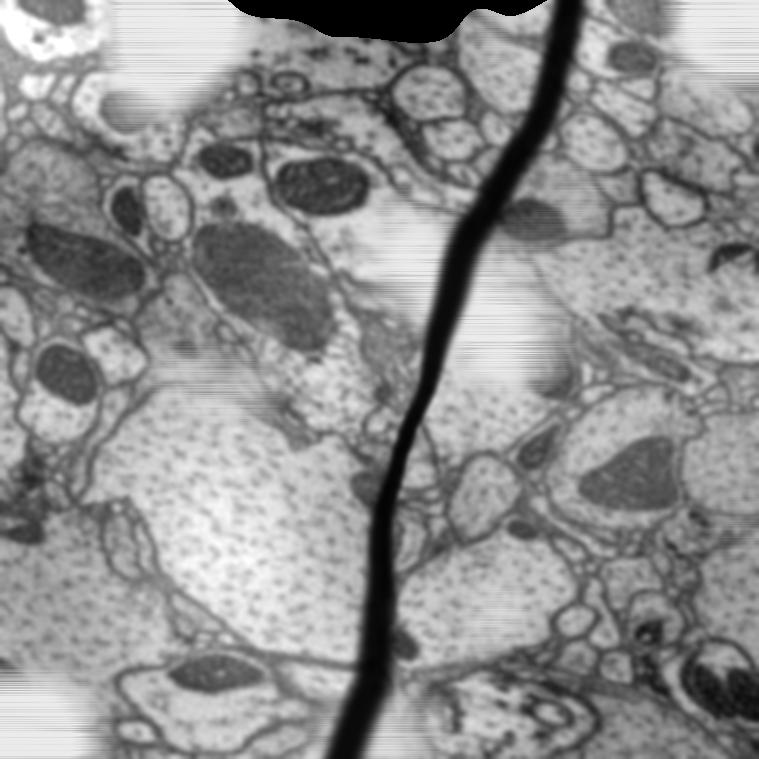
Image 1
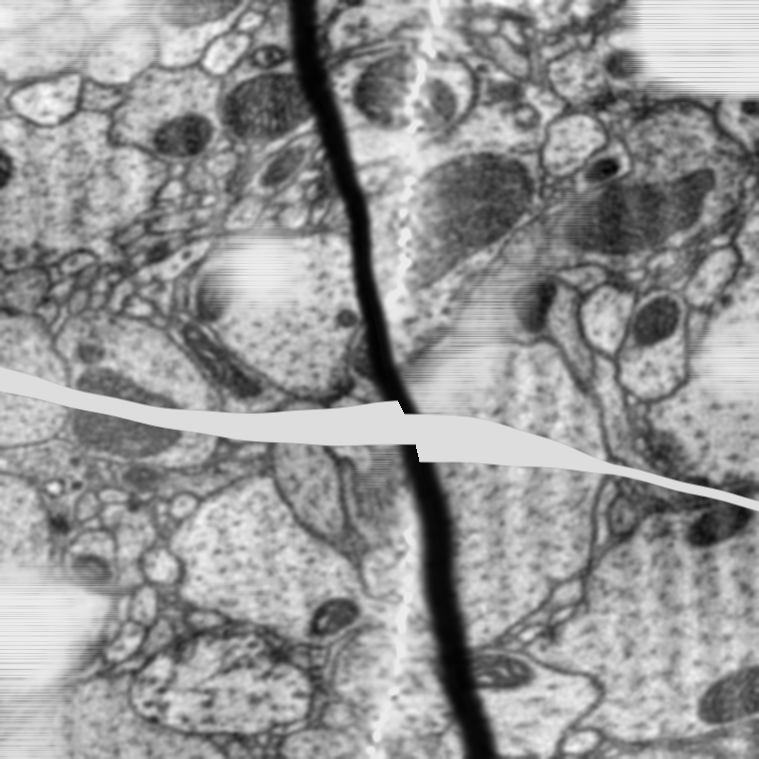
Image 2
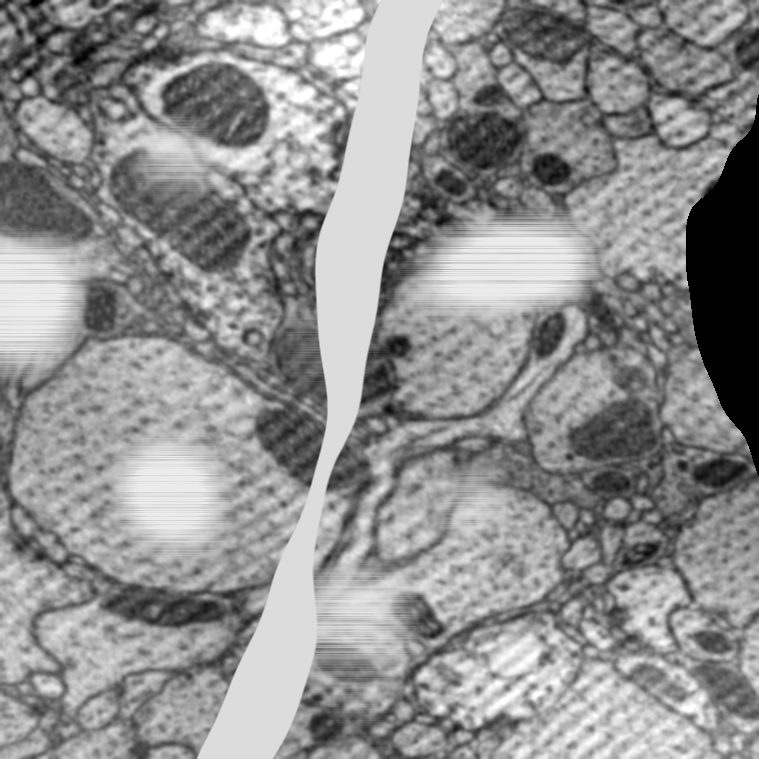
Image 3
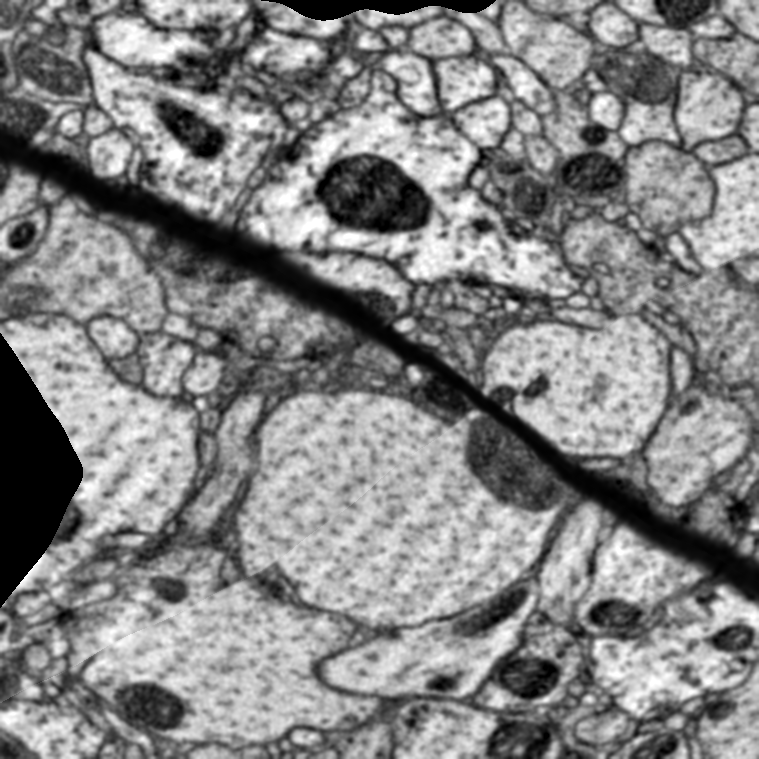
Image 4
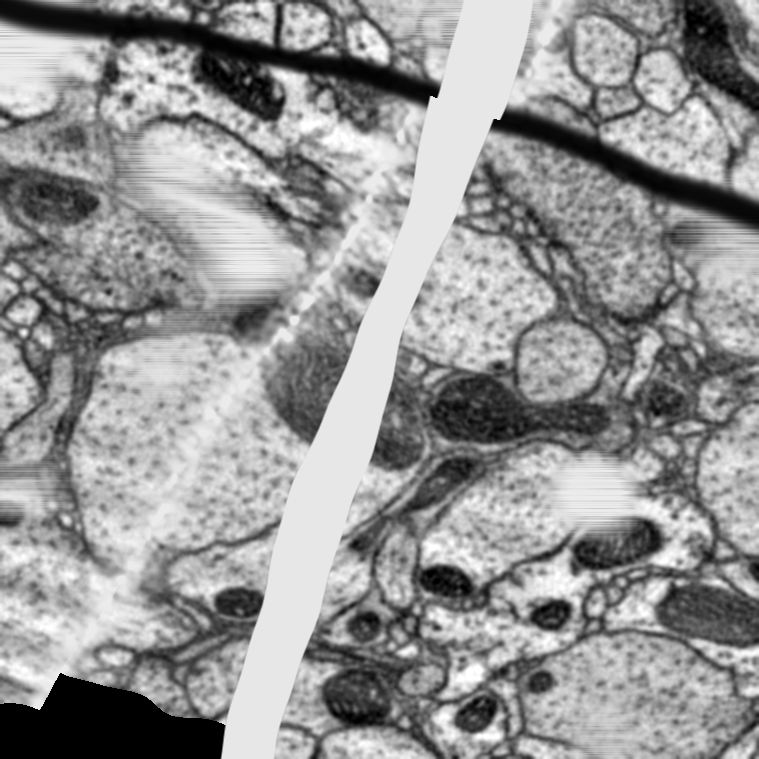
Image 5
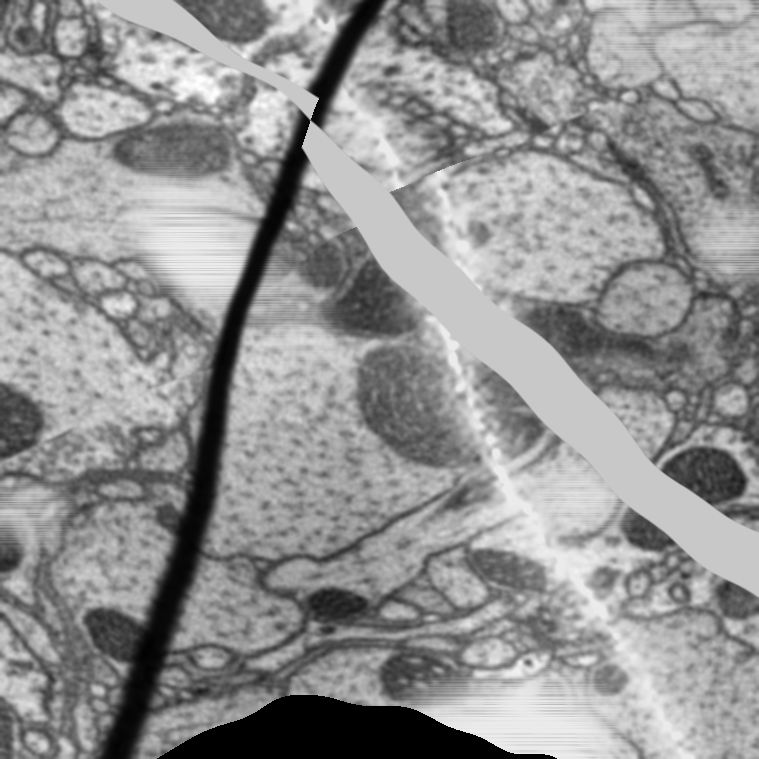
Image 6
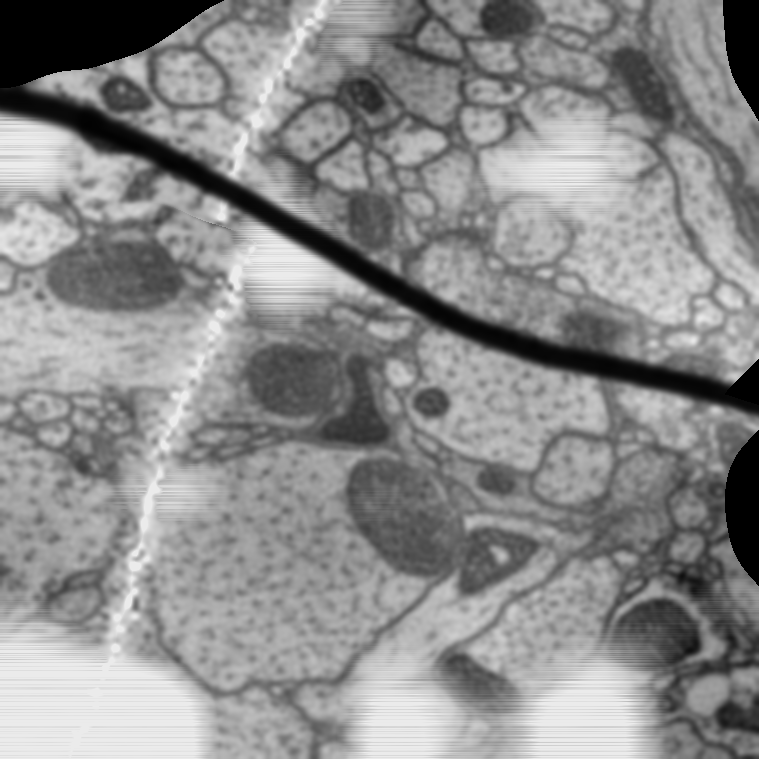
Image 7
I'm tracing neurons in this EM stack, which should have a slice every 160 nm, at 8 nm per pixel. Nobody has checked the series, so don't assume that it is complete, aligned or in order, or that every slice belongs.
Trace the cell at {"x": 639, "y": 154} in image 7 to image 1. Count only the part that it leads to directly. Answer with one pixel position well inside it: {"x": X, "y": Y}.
{"x": 672, "y": 205}

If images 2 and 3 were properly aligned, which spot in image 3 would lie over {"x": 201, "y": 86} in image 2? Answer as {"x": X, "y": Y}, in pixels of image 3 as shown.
{"x": 535, "y": 114}

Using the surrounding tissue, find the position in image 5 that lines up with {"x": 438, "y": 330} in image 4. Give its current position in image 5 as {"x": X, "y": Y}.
{"x": 283, "y": 221}

